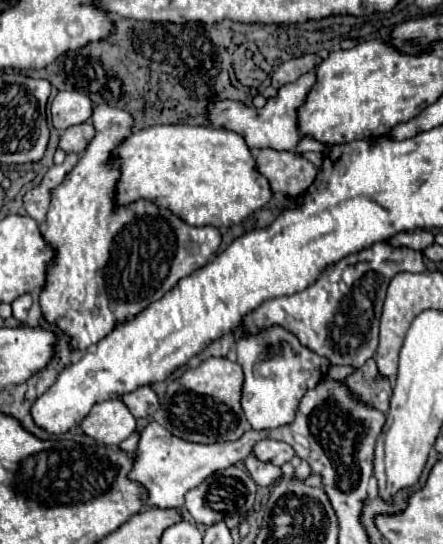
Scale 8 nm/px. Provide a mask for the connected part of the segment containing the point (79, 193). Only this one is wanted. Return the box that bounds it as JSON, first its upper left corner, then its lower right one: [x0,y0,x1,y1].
[40,105,222,351]

